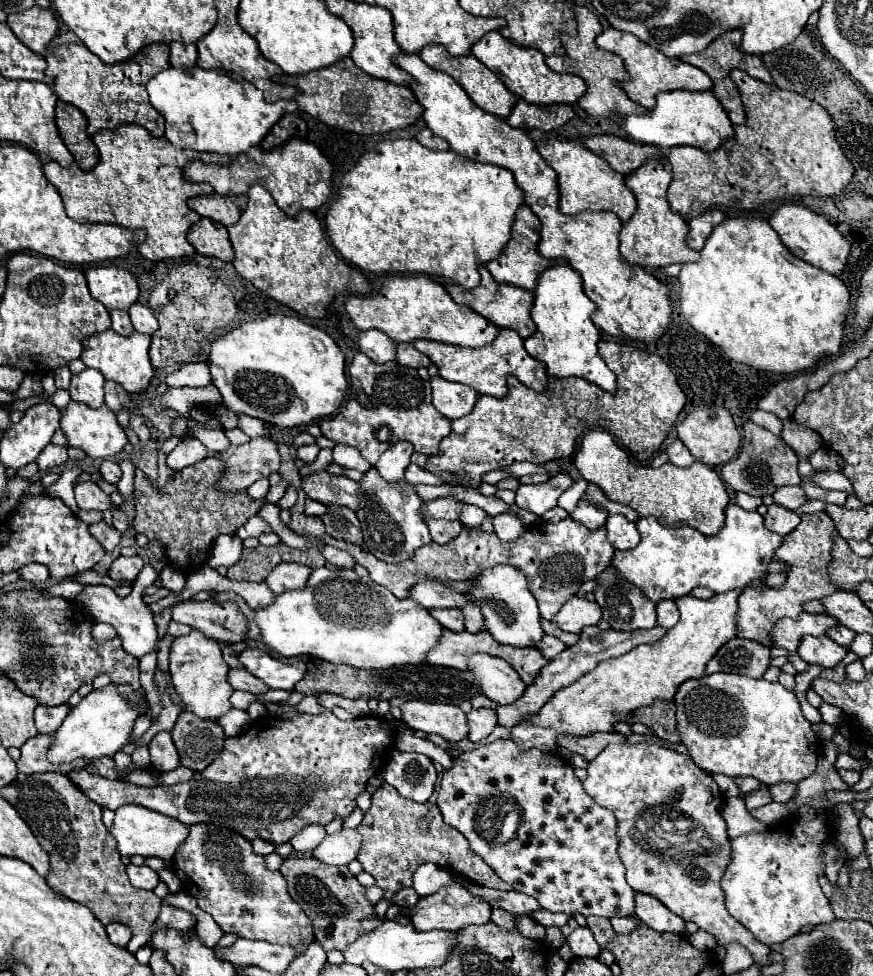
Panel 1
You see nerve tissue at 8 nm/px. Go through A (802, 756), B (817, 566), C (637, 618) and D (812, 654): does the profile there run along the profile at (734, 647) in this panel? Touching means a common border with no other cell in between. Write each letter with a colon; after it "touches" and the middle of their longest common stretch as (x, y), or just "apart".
A: touches (732, 673)
B: touches (754, 640)
C: apart
D: apart

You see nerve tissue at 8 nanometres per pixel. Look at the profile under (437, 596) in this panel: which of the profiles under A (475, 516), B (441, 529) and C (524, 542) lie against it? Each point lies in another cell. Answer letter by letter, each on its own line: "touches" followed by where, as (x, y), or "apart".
A: apart
B: apart
C: touches (420, 581)

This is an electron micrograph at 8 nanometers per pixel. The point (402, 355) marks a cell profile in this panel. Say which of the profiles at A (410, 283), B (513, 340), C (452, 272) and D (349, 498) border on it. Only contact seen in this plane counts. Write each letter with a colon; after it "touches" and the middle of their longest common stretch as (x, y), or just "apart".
A: touches (404, 342)
B: touches (421, 351)
C: apart
D: apart

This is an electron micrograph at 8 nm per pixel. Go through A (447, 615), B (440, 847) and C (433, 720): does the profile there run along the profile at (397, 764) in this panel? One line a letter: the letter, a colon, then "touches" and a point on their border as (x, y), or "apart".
A: apart
B: touches (401, 794)
C: apart

